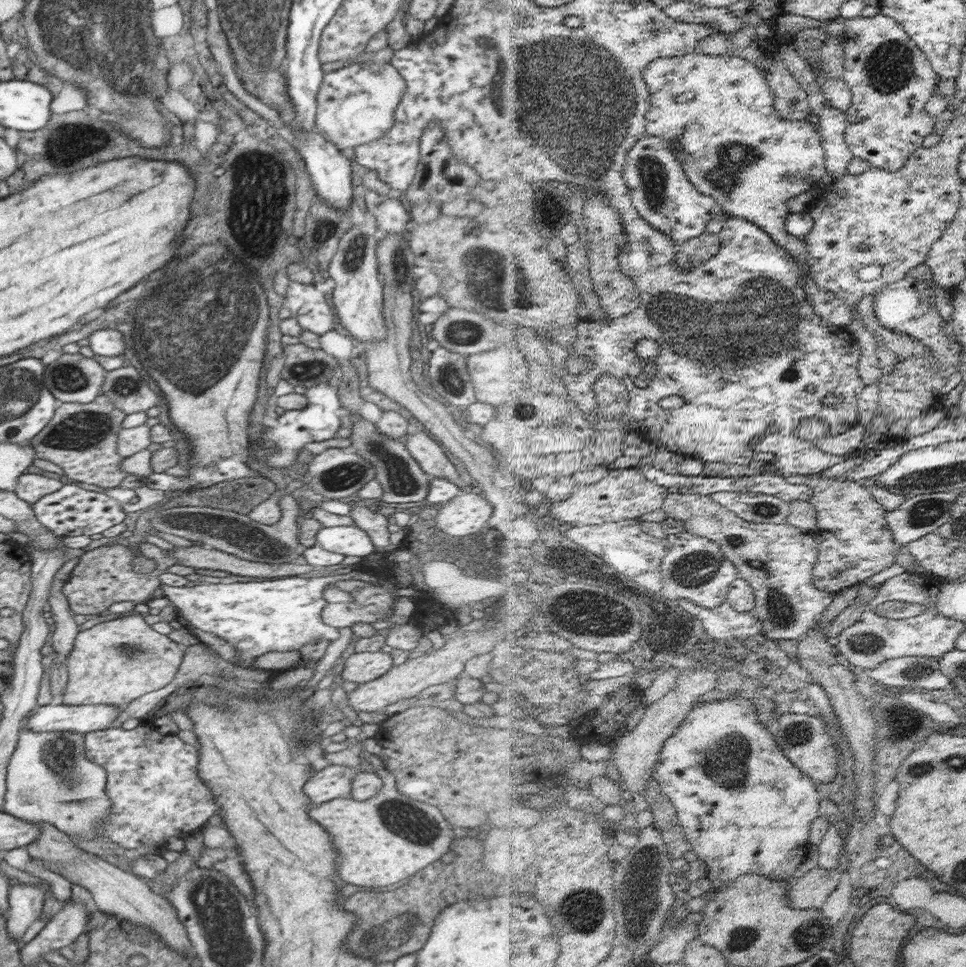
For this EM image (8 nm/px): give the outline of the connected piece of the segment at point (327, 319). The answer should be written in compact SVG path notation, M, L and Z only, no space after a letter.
M291 282L288 286L288 293L285 297L287 307L290 309L291 316L296 318L298 324L303 330L310 330L314 334L322 335L334 328L334 320L336 320L335 308L332 308L326 300L325 294L316 290L314 284L306 285L298 282Z

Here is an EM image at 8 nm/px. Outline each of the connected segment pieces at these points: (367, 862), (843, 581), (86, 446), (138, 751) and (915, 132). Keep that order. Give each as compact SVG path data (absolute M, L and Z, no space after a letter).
M351 796L340 797L311 806L312 810L309 810L311 819L316 820L331 834L337 853L340 852L337 874L350 889L374 889L399 884L425 865L432 864L432 860L442 858L442 854L446 854L453 843L452 836L438 836L432 844L410 842L386 828L384 818L380 816L382 804L374 804L368 808L368 802L365 800L360 803L358 820L352 820L352 799Z
M821 473L812 475L796 474L789 477L791 482L799 485L807 484L813 488L814 496L812 504L818 509L819 528L824 540L821 542L819 563L815 568L815 583L820 589L837 593L844 588L856 586L868 578L876 576L878 572L884 572L892 568L898 562L900 552L905 547L897 542L894 531L888 518L889 510L882 504L872 492L870 484L865 481L845 480L842 478L826 478Z
M98 395L92 402L88 404L82 403L60 403L53 413L52 420L39 432L39 434L32 438L30 446L37 452L37 458L50 460L60 466L64 470L64 475L72 480L80 482L80 484L95 484L102 488L114 488L119 486L120 482L128 476L127 472L121 470L121 462L124 460L123 456L117 453L117 438L122 428L122 421L126 414L118 410L108 400L107 396Z
M122 727L104 729L100 731L92 731L89 733L84 733L84 742L86 749L86 757L92 763L96 763L102 768L105 768L107 772L107 783L106 783L106 792L108 798L111 802L111 809L109 810L109 815L107 820L104 823L100 823L96 828L95 832L101 834L101 836L106 836L122 846L122 848L127 848L132 851L134 848L140 848L140 846L148 846L148 848L164 848L167 844L168 838L171 836L181 837L182 839L187 838L191 834L195 834L197 831L202 829L202 826L207 822L210 816L214 816L220 811L219 806L215 803L215 798L213 798L213 792L210 790L210 787L199 777L198 774L198 764L200 760L200 749L198 744L190 745L184 743L176 735L165 735L159 733L158 731L149 730L149 729L131 729L125 730Z
M882 12L873 17L850 18L847 24L847 31L843 34L843 41L847 52L844 77L848 81L850 88L852 88L854 95L852 108L847 112L850 121L850 128L848 128L848 145L852 146L852 151L854 151L856 157L870 161L873 167L891 172L899 172L906 167L913 153L925 147L925 141L928 139L928 136L936 133L937 119L931 114L928 114L927 106L940 86L940 76L935 71L932 61L928 58L927 52L924 52L924 49L908 34L907 28L899 20Z

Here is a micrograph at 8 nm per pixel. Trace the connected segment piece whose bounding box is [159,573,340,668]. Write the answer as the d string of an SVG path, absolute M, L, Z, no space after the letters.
M332 573L326 578L302 578L299 576L267 578L266 581L224 583L197 583L193 587L174 587L161 584L164 597L178 609L177 618L187 622L187 628L201 640L216 636L238 648L238 666L250 668L256 656L268 652L288 652L316 641L335 641L340 632L322 621L327 601L322 597L326 586L334 582Z

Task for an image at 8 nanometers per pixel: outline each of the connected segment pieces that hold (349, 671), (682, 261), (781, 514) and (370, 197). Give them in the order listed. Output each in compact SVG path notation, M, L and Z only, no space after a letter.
M379 652L352 653L339 669L342 681L362 685L380 678L381 675L393 667L391 654Z
M704 233L696 239L676 245L678 266L682 271L694 270L703 262L712 260L721 248L722 242L718 234Z
M742 494L738 496L738 502L734 506L740 508L728 508L736 512L740 518L750 522L780 524L787 522L792 512L790 502L772 494Z
M371 189L366 190L364 198L367 210L378 222L378 230L382 235L407 234L407 225L411 220L410 209L399 198L382 195Z

